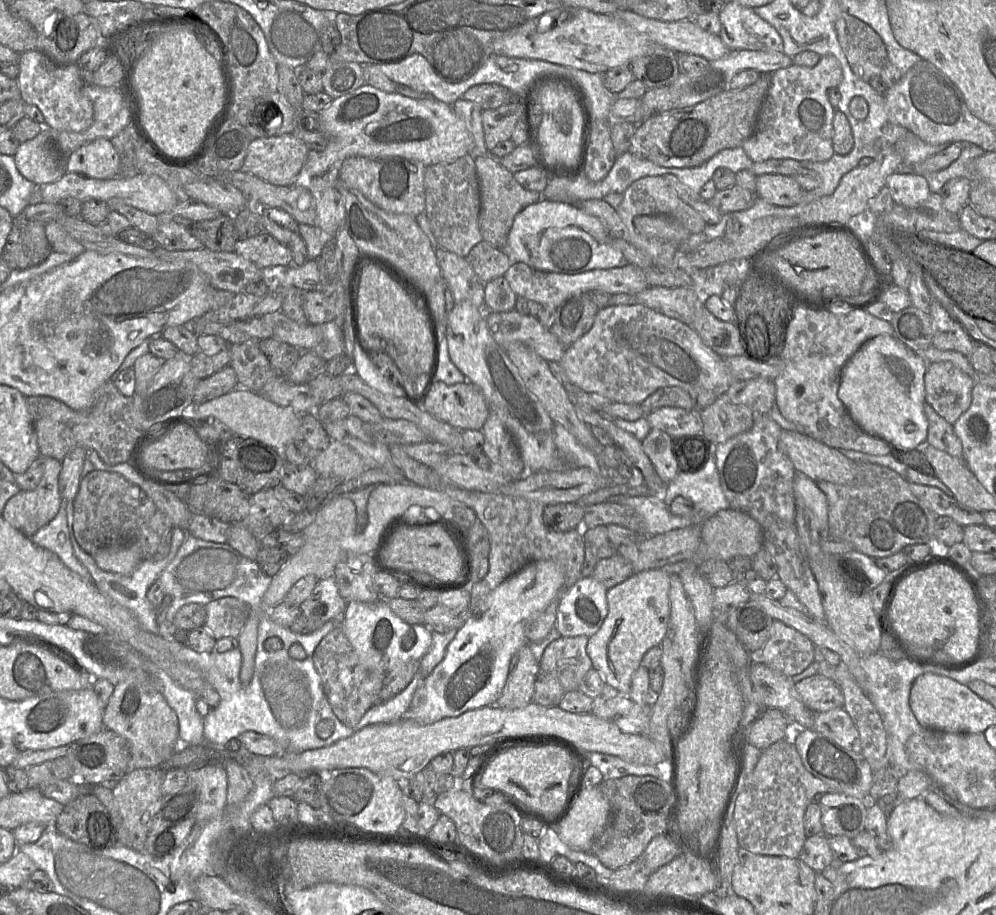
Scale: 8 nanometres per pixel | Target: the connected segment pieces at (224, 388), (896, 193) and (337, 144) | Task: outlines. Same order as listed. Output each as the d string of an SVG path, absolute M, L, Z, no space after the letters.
M227 366L196 383L193 393L194 405L220 397L238 387L235 371Z
M895 173L886 185L896 205L916 208L931 195L925 176L908 173Z
M364 84L355 91L332 100L329 106L318 113L318 119L327 135L328 142L322 151L309 151L300 182L313 177L331 175L332 183L336 185L343 162L355 156L372 159L402 157L418 160L425 166L452 163L468 154L473 142L472 135L467 130L464 121L455 113L452 105L437 99L413 99L380 90L369 84Z

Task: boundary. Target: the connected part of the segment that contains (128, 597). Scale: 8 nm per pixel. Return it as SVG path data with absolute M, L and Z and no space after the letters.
M175 527L166 557L161 560L143 560L129 575L115 574L115 579L110 580L110 584L103 585L103 590L99 591L127 608L144 631L158 634L156 608L147 598L147 592L155 581L162 586L164 595L172 598L164 619L168 626L173 625L174 617L182 606L192 603L206 606L220 598L234 597L247 604L250 609L258 609L272 579L256 560L243 556L227 543L205 541Z

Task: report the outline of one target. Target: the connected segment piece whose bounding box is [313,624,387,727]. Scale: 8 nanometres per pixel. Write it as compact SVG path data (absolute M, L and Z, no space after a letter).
M336 624L321 640L314 652L313 661L333 712L343 724L354 727L365 712L377 703L387 673L372 670L361 662L345 636L343 624Z

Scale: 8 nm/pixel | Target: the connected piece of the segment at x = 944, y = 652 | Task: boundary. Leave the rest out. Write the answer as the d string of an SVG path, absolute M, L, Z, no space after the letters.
M934 564L912 573L903 580L892 602L890 622L901 641L923 659L939 659L954 665L962 665L974 654L978 637L977 605L969 583L948 565Z

